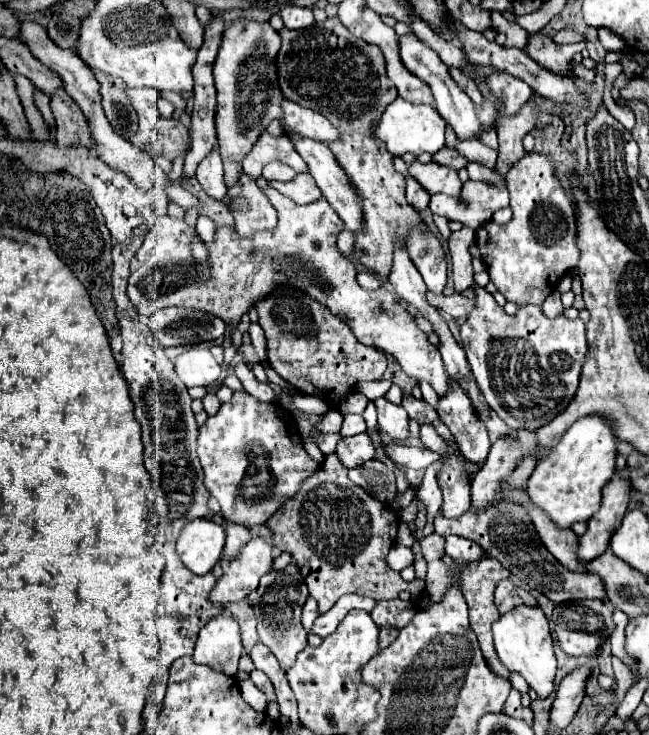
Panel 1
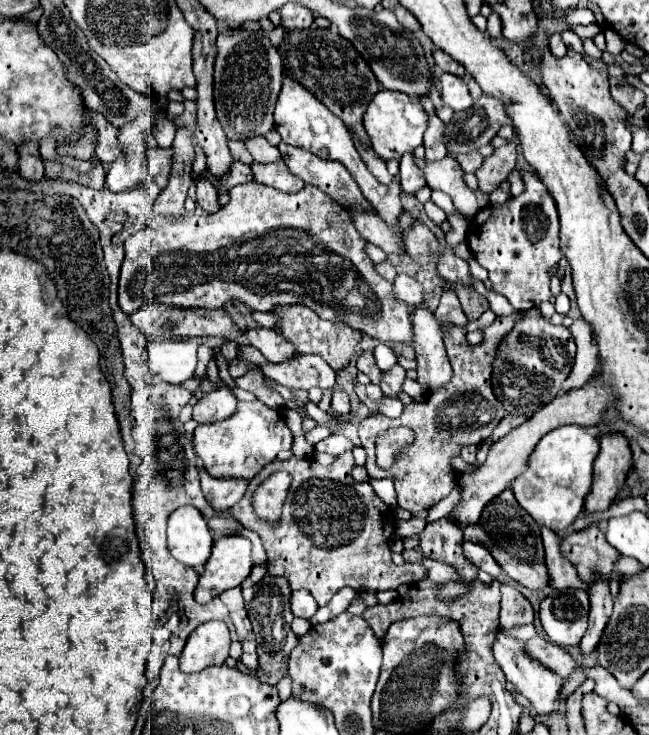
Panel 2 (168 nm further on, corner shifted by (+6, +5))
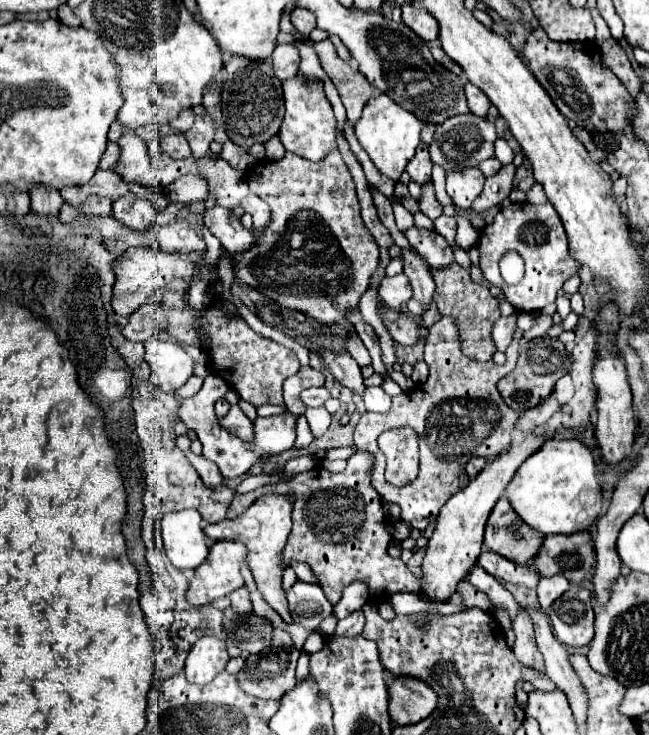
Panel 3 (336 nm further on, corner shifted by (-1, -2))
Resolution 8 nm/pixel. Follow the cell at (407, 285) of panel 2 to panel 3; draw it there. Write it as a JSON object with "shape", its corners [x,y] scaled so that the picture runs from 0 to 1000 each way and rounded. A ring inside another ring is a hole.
{"shape":[[[615,371],[609,377],[590,377],[587,380],[587,390],[584,390],[584,404],[609,418],[612,423],[618,420],[618,412],[630,412],[636,396],[633,396],[633,388],[627,385],[627,374],[624,371]]]}

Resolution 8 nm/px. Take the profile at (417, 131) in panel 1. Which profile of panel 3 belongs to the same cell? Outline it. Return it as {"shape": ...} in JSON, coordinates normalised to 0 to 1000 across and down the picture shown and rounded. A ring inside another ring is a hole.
{"shape":[[[587,127],[581,132],[572,132],[565,137],[565,143],[559,146],[559,154],[547,170],[547,184],[550,184],[550,192],[556,195],[556,200],[572,214],[575,224],[599,244],[615,246],[618,235],[624,233],[627,219],[639,211],[639,203],[649,192],[646,189],[649,176],[652,176],[652,167],[646,167],[646,162],[639,162],[636,154],[624,151],[606,135],[599,135],[593,127]]]}

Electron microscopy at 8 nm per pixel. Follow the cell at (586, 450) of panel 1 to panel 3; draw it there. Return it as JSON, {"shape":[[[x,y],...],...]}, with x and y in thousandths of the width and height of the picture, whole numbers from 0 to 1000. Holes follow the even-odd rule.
{"shape":[[[843,597],[831,614],[803,630],[778,665],[778,676],[800,706],[837,728],[880,728],[886,722],[901,722],[917,712],[926,695],[926,660],[917,646],[911,611],[892,597]]]}

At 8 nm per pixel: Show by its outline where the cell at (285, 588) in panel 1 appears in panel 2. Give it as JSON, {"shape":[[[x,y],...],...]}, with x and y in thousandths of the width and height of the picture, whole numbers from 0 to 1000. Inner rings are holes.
{"shape":[[[410,781],[401,792],[394,792],[388,797],[376,797],[379,830],[382,830],[382,841],[388,846],[394,873],[398,873],[401,909],[398,909],[394,920],[401,928],[416,931],[416,933],[425,933],[428,925],[435,925],[441,920],[444,890],[459,876],[459,865],[447,854],[447,849],[453,844],[453,835],[447,830],[447,811],[450,811],[450,800],[447,800],[444,789],[438,789],[435,784]]]}

